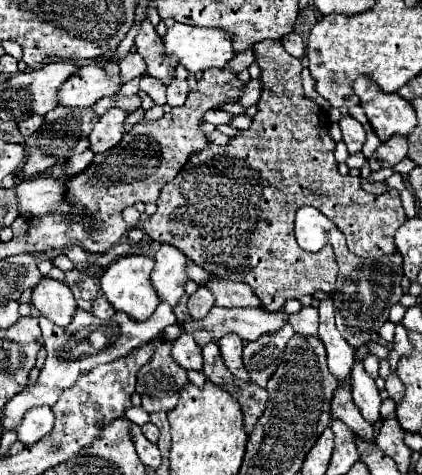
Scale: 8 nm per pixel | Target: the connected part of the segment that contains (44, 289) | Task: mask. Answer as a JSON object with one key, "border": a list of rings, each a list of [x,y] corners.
{"border":[[[42,277],[42,281],[34,287],[32,305],[38,309],[40,315],[62,327],[72,321],[78,309],[68,285],[50,277]]]}

